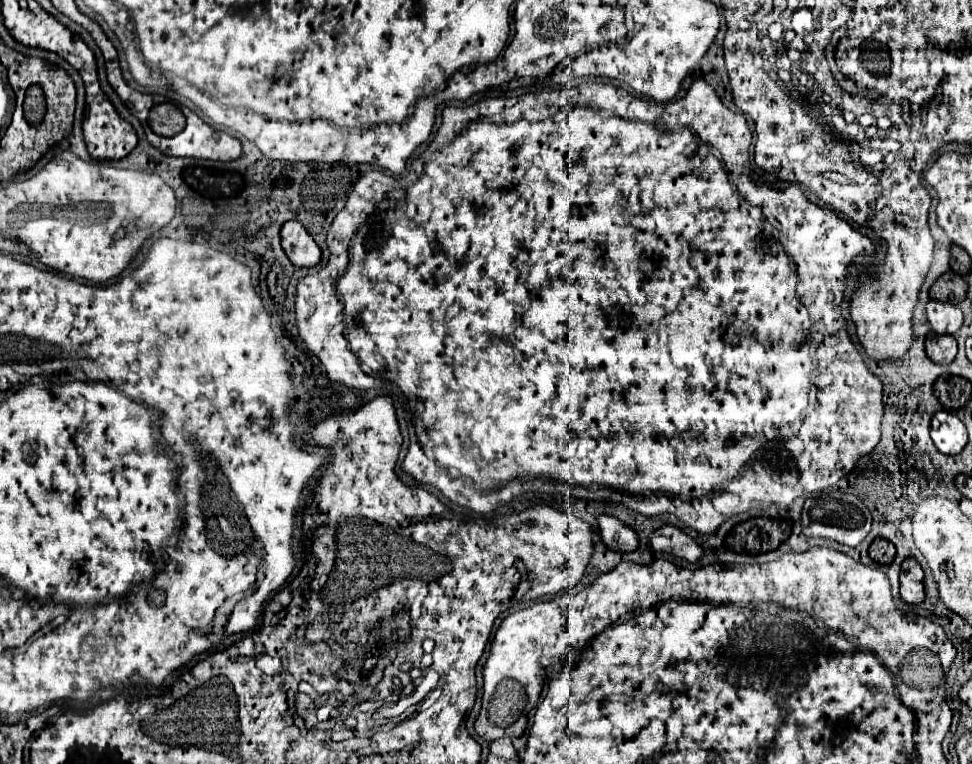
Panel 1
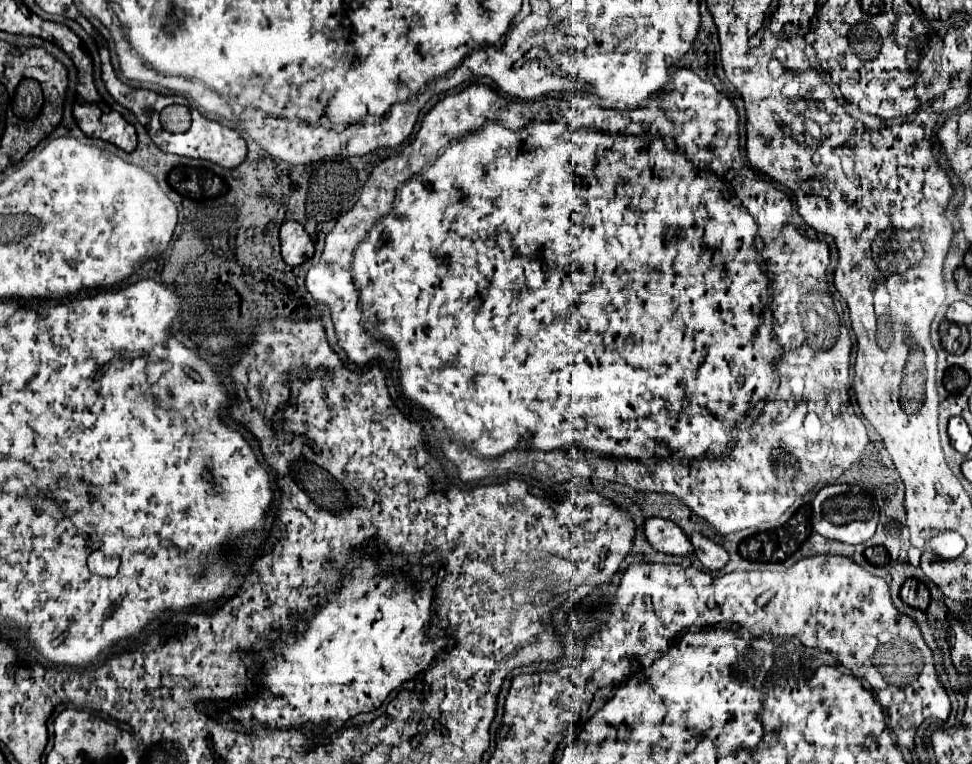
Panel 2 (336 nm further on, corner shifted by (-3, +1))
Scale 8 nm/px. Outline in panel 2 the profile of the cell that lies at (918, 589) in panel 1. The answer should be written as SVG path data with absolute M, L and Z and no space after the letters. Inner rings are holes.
M909 579L903 583L901 587L901 599L903 603L907 603L913 609L921 609L925 611L929 605L929 589L925 583L917 581L917 579Z

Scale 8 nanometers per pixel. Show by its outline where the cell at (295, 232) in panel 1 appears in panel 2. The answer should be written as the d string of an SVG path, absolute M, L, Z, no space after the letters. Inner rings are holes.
M285 221L281 225L281 255L287 265L301 265L313 257L313 241L297 221Z

